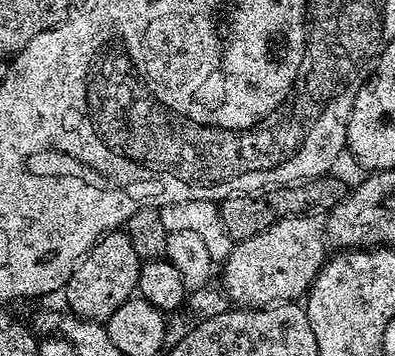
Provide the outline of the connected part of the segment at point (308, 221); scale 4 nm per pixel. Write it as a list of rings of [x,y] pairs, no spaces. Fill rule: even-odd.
[[[293,215],[287,219],[278,219],[268,230],[247,239],[239,239],[231,246],[227,259],[221,264],[221,290],[230,298],[231,304],[243,307],[269,307],[272,303],[298,301],[309,292],[314,284],[318,270],[328,258],[328,240],[326,224],[317,215]]]

